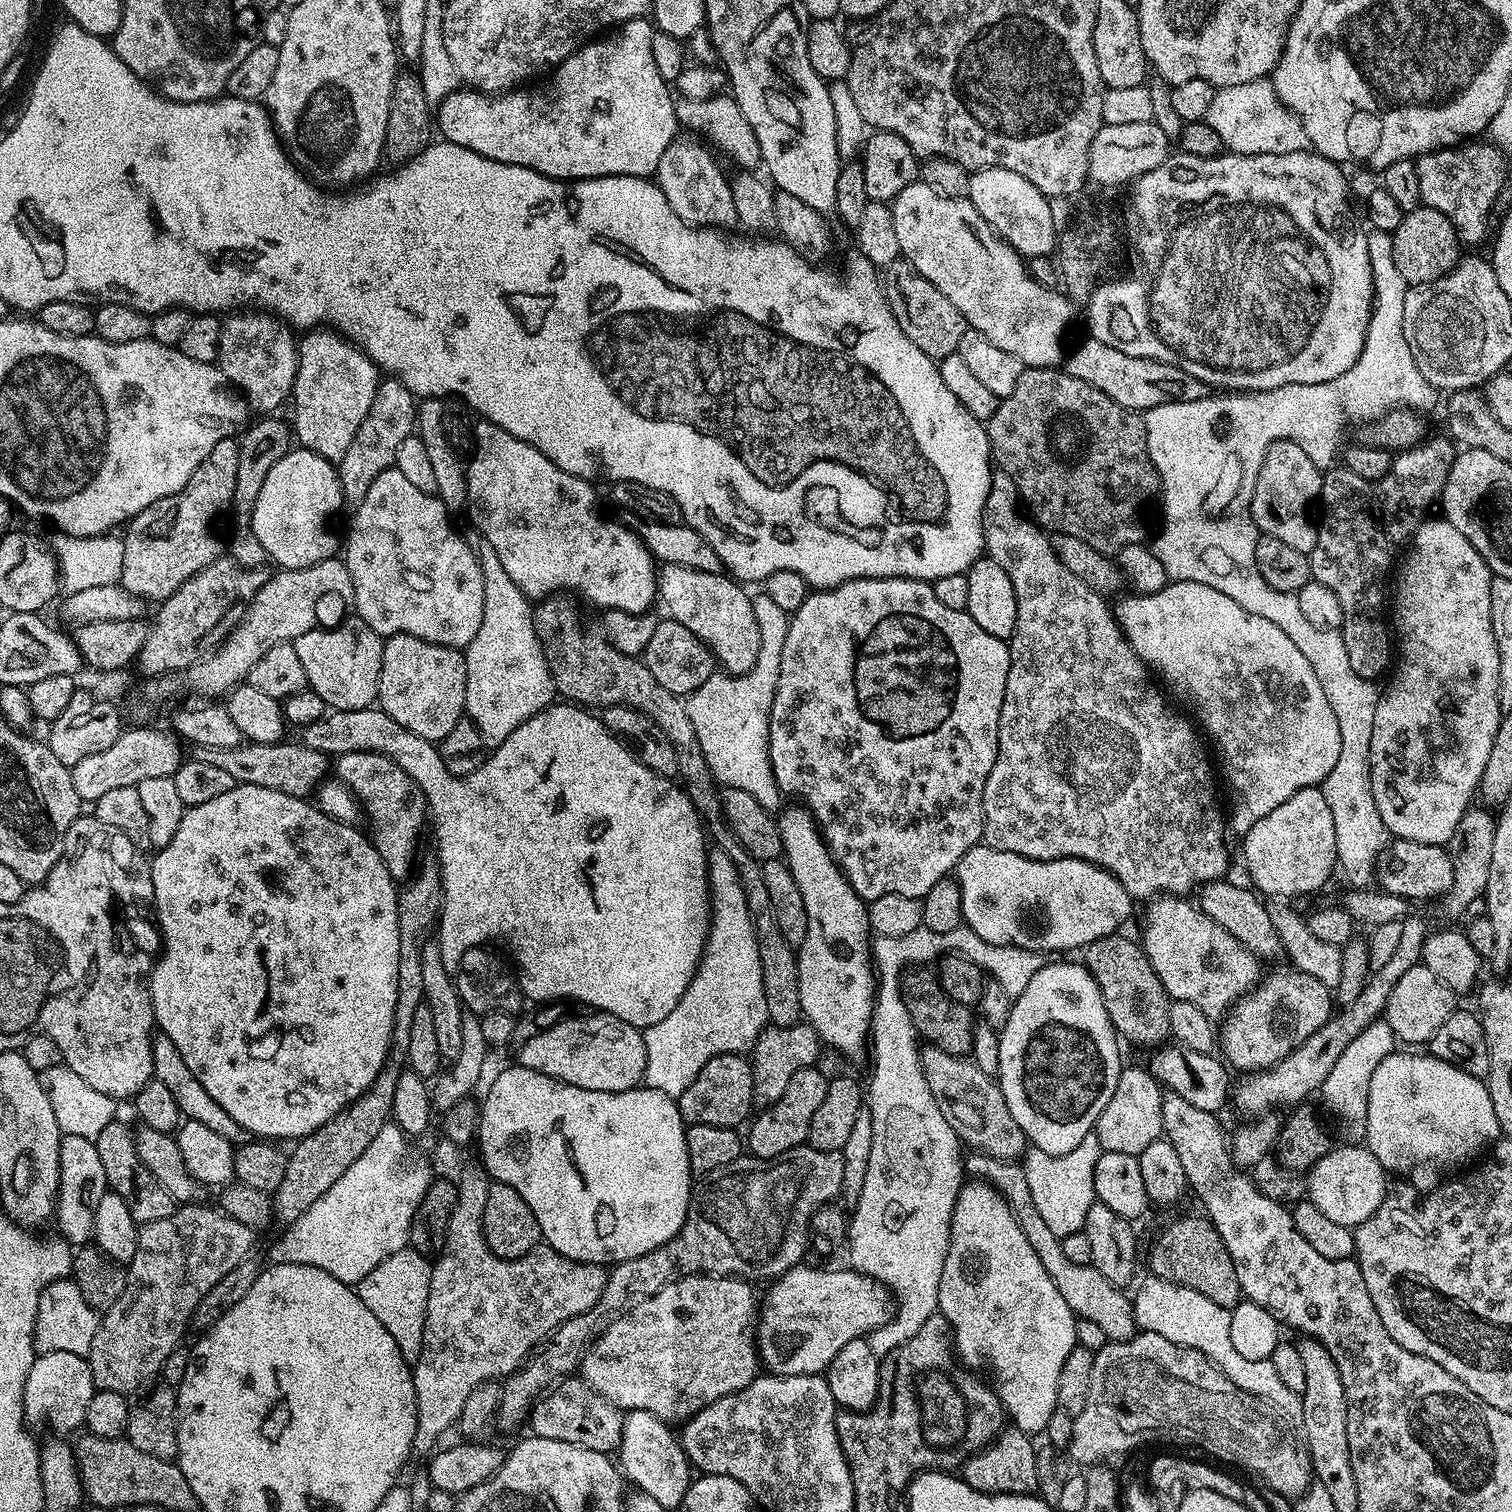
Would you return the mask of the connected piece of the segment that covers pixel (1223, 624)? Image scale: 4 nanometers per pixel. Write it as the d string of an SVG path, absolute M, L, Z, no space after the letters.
M1174 580L1157 592L1131 595L1121 595L1115 601L1117 602L1114 604L1116 621L1120 623L1120 627L1124 630L1124 637L1128 639L1130 646L1138 654L1142 663L1148 665L1149 669L1158 676L1160 672L1161 678L1168 683L1167 691L1169 693L1172 691L1182 703L1192 707L1193 714L1191 715L1195 723L1199 725L1202 732L1202 727L1204 727L1203 735L1205 737L1208 735L1216 743L1217 757L1215 756L1215 759L1218 761L1218 772L1222 777L1223 787L1224 784L1228 787L1228 800L1232 803L1232 812L1230 808L1231 831L1233 828L1237 834L1248 832L1250 826L1258 822L1258 818L1266 818L1266 814L1270 814L1270 810L1276 809L1277 806L1282 806L1282 802L1286 802L1290 794L1303 788L1315 788L1323 784L1326 774L1330 774L1330 770L1334 770L1335 764L1338 763L1338 753L1342 751L1342 733L1338 731L1338 721L1334 719L1334 710L1330 710L1330 702L1326 702L1326 694L1318 683L1318 674L1314 674L1314 666L1306 662L1302 650L1298 650L1298 646L1294 646L1294 642L1290 642L1290 638L1282 634L1282 630L1278 630L1274 622L1258 614L1250 614L1250 610L1242 610L1242 606L1234 602L1234 598L1222 594L1222 590L1214 590L1214 586L1202 586L1202 582Z

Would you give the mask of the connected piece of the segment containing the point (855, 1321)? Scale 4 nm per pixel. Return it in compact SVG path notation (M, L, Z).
M797 1266L786 1270L781 1276L776 1277L767 1285L768 1293L763 1293L762 1303L758 1308L758 1323L756 1325L756 1347L760 1354L760 1363L771 1375L774 1376L815 1376L823 1373L830 1366L830 1362L834 1358L834 1354L838 1354L838 1350L842 1350L842 1346L846 1346L846 1342L854 1342L855 1340L867 1337L868 1333L873 1332L875 1328L880 1328L887 1320L891 1320L894 1315L894 1297L889 1292L888 1287L882 1282L878 1282L874 1278L870 1278L866 1274L853 1270L851 1267L832 1268L827 1272L824 1268L804 1268L805 1266Z

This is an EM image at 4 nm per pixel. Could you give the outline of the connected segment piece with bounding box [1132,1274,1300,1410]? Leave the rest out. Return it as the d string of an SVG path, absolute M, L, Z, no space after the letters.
M1148 1274L1141 1282L1140 1289L1134 1292L1132 1309L1137 1329L1154 1334L1162 1334L1170 1342L1179 1344L1181 1348L1198 1350L1215 1364L1242 1390L1254 1394L1273 1409L1299 1409L1300 1396L1292 1392L1278 1378L1271 1359L1247 1360L1234 1350L1234 1342L1230 1342L1230 1311L1218 1306L1218 1302L1210 1302L1206 1294L1198 1294L1198 1290L1190 1290L1181 1284L1166 1282L1162 1278Z

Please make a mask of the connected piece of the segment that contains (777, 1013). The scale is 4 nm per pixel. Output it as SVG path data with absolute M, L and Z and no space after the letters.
M553 594L544 597L532 608L534 630L549 664L555 691L565 701L591 706L593 709L597 708L596 710L621 704L645 712L662 730L662 734L670 738L674 746L674 758L678 758L676 776L682 781L690 802L694 802L701 821L706 825L707 835L716 839L715 847L725 852L740 872L742 890L746 894L749 916L753 922L754 938L757 940L768 1024L801 1023L797 949L789 946L786 938L782 938L782 930L778 930L778 921L774 919L774 905L770 903L766 882L762 882L761 861L755 860L747 852L726 822L720 791L706 762L706 754L702 754L698 734L694 734L694 722L690 722L687 703L681 697L670 694L666 686L658 683L654 674L650 674L650 670L644 665L643 659L622 654L622 650L614 650L600 626L599 619L595 615L592 617L580 612L579 606L581 607L575 595Z

